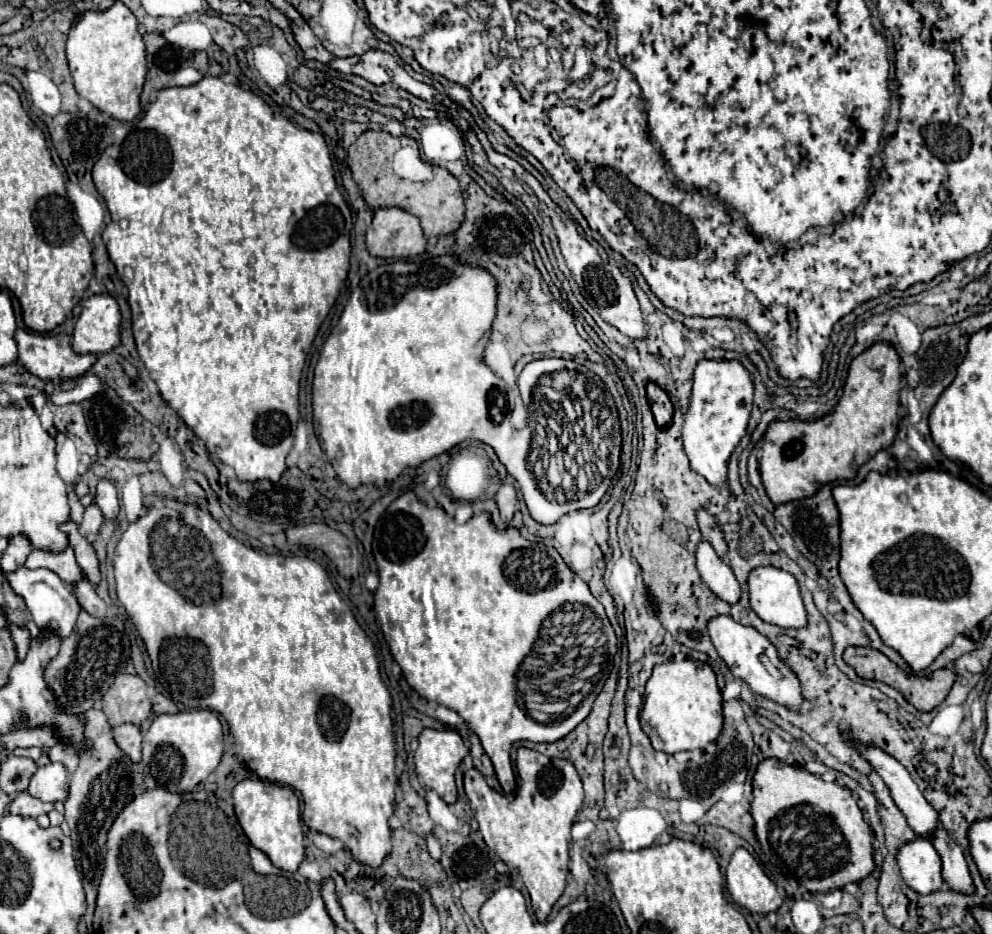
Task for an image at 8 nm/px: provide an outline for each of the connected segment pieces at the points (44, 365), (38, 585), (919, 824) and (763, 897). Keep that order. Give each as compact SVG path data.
M23 329L15 331L15 343L19 349L19 363L25 367L25 371L29 371L35 377L41 379L73 379L73 377L81 377L91 363L95 361L95 355L79 355L73 351L71 341L67 335L59 333L59 335L37 335L37 333L29 333Z
M21 567L13 573L5 573L5 579L11 585L13 593L25 601L25 607L27 607L31 619L39 627L49 627L49 629L53 627L61 637L69 637L73 633L81 607L77 605L77 599L69 593L69 587L53 571Z
M863 743L861 745L861 749L859 749L859 753L863 755L863 759L881 775L881 779L885 781L885 785L889 787L889 791L891 791L891 797L893 797L893 801L897 803L897 807L903 811L903 815L907 817L907 821L909 821L909 825L913 827L913 831L917 833L917 835L923 835L923 837L931 837L931 833L933 833L933 829L937 827L937 821L939 821L939 817L937 817L937 813L935 813L935 809L925 801L925 797L921 795L921 791L919 791L919 787L915 785L915 781L911 779L911 775L907 773L907 769L897 761L897 759L893 759L887 751L883 751L881 747L877 747L877 745L873 745L873 743Z
M737 849L733 853L725 871L725 879L731 899L751 913L767 915L777 911L783 903L775 883L765 875L747 849Z

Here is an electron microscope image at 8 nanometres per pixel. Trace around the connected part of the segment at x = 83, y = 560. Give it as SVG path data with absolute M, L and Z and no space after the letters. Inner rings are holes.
M69 519L69 521L61 523L59 527L65 531L65 535L69 535L69 547L73 547L73 551L75 551L75 559L83 571L83 577L91 585L97 585L101 581L101 571L99 571L99 559L97 559L93 545L85 539L85 535L81 535L79 525L75 521Z

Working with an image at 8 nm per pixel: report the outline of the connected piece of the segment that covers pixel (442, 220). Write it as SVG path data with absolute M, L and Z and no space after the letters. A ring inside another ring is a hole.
M367 129L361 133L361 137L349 147L347 153L347 165L353 173L355 183L359 185L361 197L371 209L385 209L385 207L399 207L415 217L419 217L421 227L425 231L425 237L439 237L439 235L449 235L459 229L459 225L465 219L465 205L463 205L463 195L459 181L441 167L435 167L435 177L433 181L427 183L413 183L399 179L393 173L391 159L393 153L401 147L399 139L385 131L371 131Z

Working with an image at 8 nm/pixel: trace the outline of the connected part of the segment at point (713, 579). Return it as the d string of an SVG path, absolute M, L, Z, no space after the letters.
M701 541L697 545L695 559L697 559L699 575L709 585L709 589L723 601L737 603L739 601L739 583L737 583L731 567L713 551L713 547L707 541Z

